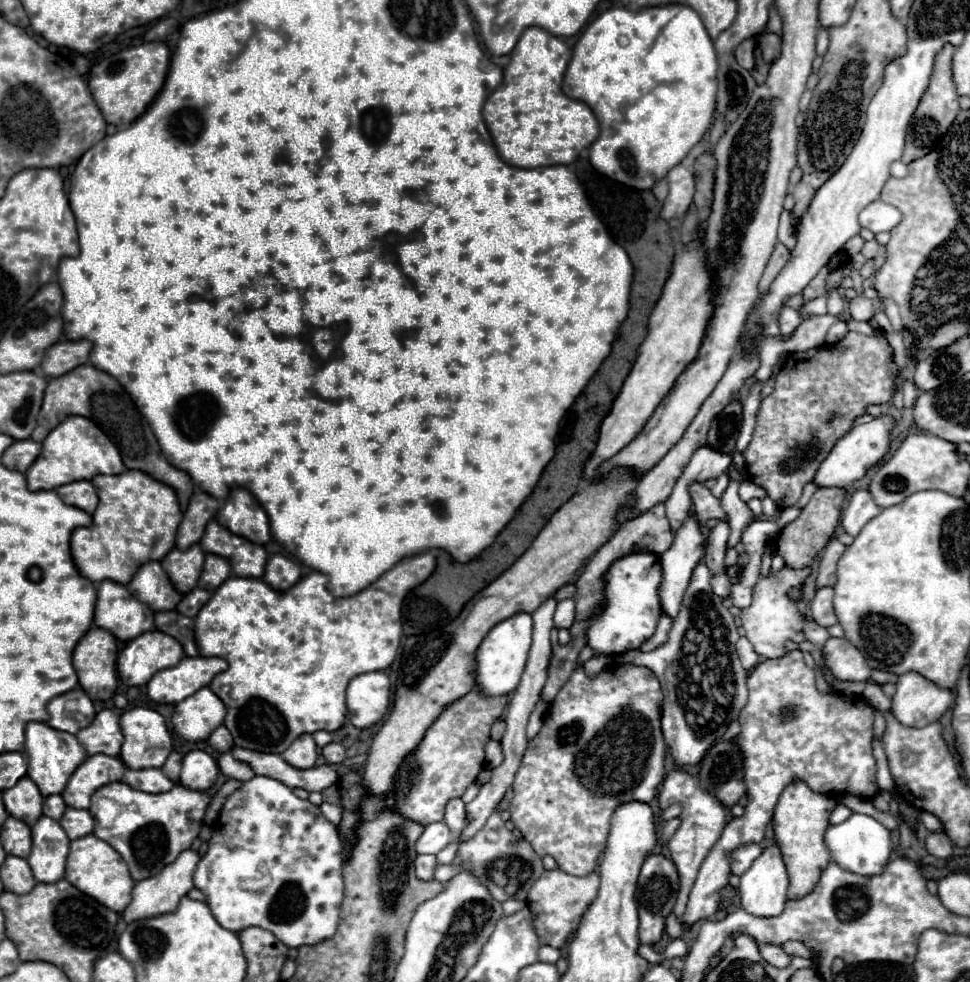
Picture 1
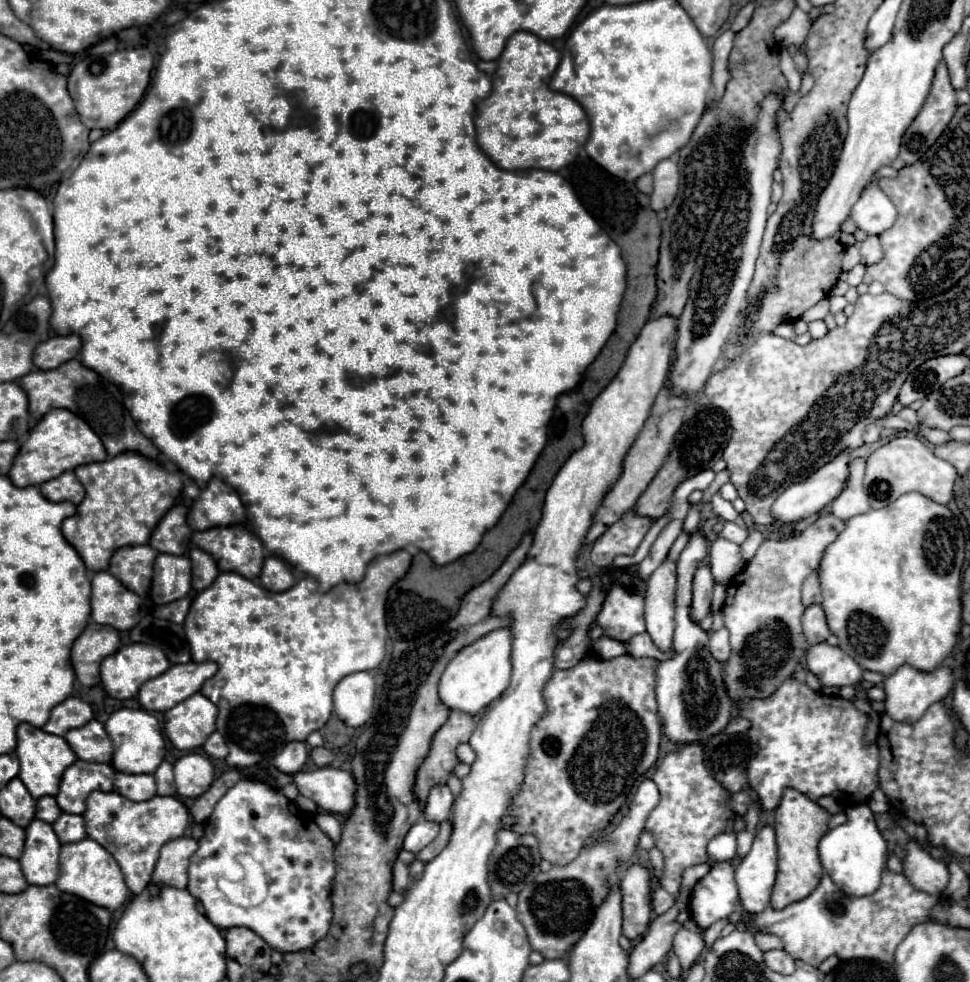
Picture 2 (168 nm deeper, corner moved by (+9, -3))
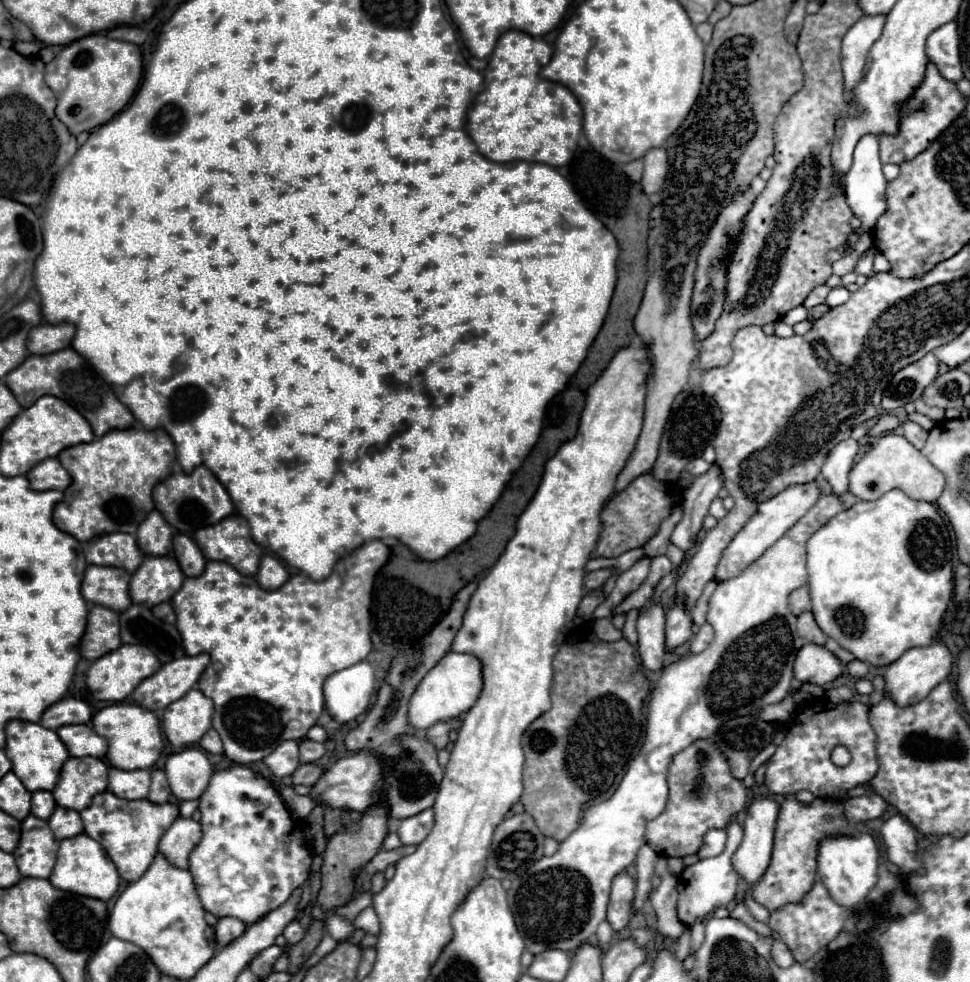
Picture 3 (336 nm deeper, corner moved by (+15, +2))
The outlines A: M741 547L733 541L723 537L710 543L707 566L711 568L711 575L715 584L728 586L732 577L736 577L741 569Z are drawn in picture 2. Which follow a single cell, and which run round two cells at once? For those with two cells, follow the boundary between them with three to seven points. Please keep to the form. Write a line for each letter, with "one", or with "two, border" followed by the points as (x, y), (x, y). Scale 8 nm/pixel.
A: one

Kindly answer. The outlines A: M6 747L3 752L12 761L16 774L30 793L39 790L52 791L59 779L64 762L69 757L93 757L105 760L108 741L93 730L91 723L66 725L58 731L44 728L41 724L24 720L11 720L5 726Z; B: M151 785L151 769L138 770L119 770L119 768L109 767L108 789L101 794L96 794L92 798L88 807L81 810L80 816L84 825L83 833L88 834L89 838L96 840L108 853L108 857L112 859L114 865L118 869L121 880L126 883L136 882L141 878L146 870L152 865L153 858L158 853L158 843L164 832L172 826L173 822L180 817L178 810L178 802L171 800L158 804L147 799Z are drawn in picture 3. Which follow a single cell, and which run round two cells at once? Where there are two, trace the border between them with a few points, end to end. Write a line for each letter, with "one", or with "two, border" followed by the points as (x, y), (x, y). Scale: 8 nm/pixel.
A: two, border (57, 731), (57, 736), (70, 756)
B: two, border (106, 789), (118, 797), (126, 799), (146, 798)

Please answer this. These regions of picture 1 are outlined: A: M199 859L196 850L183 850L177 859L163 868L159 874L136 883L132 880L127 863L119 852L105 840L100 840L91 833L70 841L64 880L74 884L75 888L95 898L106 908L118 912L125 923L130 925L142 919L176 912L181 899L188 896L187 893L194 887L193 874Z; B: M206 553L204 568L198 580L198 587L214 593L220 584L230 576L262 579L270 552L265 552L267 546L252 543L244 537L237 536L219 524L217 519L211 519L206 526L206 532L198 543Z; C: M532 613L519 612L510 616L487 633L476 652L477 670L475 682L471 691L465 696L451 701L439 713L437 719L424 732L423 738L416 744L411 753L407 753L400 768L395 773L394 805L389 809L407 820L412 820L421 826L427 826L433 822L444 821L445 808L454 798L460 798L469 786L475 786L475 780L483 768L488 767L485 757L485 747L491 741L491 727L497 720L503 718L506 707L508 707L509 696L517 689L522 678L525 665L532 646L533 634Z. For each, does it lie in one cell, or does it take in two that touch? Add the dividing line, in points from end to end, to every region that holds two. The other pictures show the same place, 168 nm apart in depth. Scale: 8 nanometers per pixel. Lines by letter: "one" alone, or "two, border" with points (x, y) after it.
A: two, border (136, 883), (132, 887), (129, 903), (119, 914)
B: two, border (206, 554), (220, 555), (229, 564), (232, 574)
C: two, border (476, 685), (488, 695), (506, 694), (508, 696)

